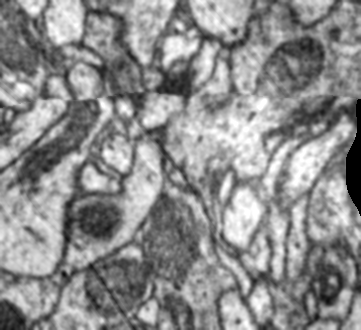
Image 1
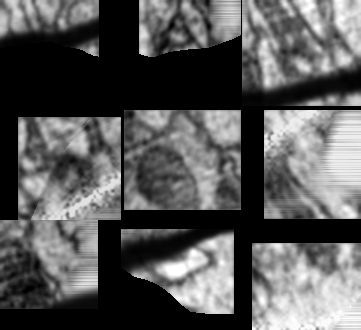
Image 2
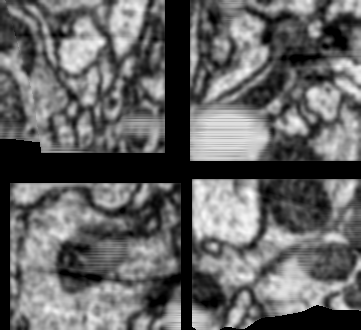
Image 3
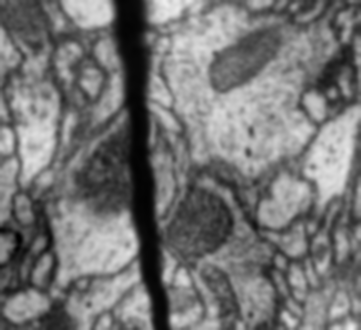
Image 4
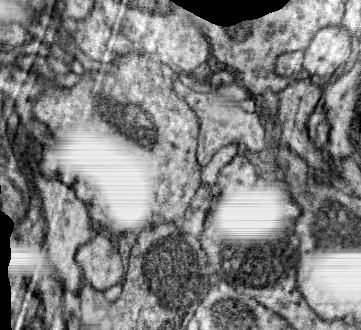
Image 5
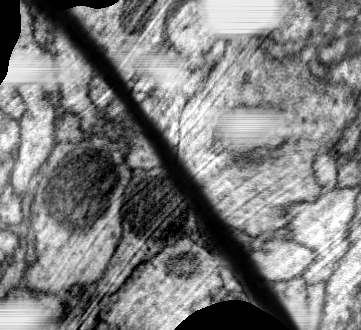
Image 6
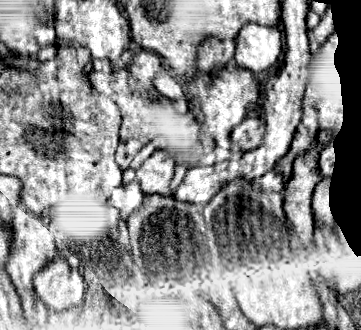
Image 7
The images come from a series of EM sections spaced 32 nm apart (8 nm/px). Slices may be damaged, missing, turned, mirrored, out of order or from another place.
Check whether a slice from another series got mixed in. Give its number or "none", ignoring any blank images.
none

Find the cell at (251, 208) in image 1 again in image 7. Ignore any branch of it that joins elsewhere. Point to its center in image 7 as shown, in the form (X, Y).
(57, 285)

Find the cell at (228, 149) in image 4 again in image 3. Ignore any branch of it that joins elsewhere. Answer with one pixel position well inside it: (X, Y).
(91, 266)

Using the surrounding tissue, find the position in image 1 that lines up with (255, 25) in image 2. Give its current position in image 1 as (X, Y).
(74, 165)

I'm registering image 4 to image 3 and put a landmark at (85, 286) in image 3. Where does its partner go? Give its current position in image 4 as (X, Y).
(242, 82)

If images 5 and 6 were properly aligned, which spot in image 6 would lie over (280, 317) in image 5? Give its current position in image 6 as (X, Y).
(138, 269)

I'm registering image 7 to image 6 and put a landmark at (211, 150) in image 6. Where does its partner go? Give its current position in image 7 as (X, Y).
(73, 135)

